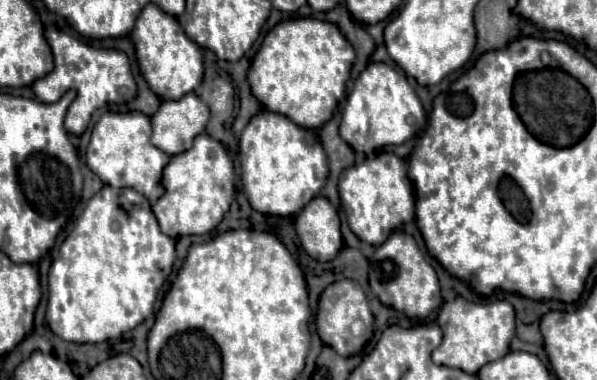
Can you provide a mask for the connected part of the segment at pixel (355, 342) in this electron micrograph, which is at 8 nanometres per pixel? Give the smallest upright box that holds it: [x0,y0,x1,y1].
[316,280,374,356]

